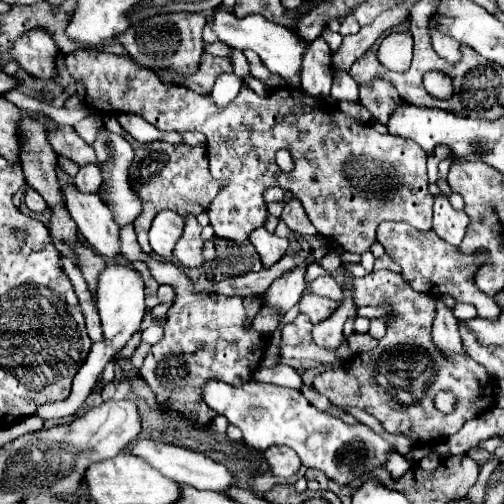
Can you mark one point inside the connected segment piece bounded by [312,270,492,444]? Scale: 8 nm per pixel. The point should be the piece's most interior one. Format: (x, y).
(396, 382)

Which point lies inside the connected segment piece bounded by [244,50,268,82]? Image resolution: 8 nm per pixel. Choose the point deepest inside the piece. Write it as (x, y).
(258, 71)

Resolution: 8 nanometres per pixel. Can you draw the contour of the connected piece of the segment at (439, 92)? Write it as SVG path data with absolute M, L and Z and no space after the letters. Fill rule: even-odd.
M436 70L424 74L424 88L428 90L430 96L436 96L440 100L448 100L455 94L452 76Z

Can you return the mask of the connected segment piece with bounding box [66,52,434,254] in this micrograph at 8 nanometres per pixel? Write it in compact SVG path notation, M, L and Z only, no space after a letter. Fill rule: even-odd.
M72 52L66 56L66 68L70 76L80 82L86 90L86 104L92 112L100 114L132 113L142 116L146 122L154 124L158 130L198 130L208 138L208 160L210 170L216 180L224 182L222 190L216 194L208 208L210 224L214 226L216 236L242 242L248 234L262 226L268 210L262 200L264 190L280 186L290 190L294 198L304 202L306 214L316 226L318 234L334 238L348 252L364 252L376 240L376 228L380 222L394 220L406 222L418 230L432 228L432 200L434 196L428 190L426 174L426 152L412 140L400 140L400 136L380 134L372 126L358 124L354 118L340 112L336 106L322 102L314 96L308 96L300 88L284 88L284 92L270 92L260 98L250 88L242 88L240 94L226 108L216 108L210 96L196 94L184 86L162 82L152 70L136 68L130 56L116 54L92 54L92 52ZM288 150L294 158L294 168L282 172L276 164L276 152Z

